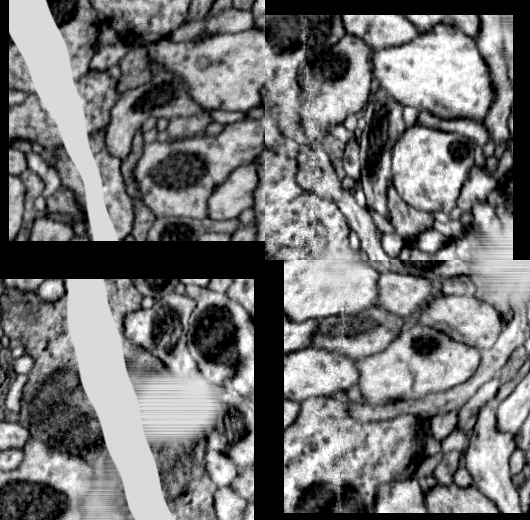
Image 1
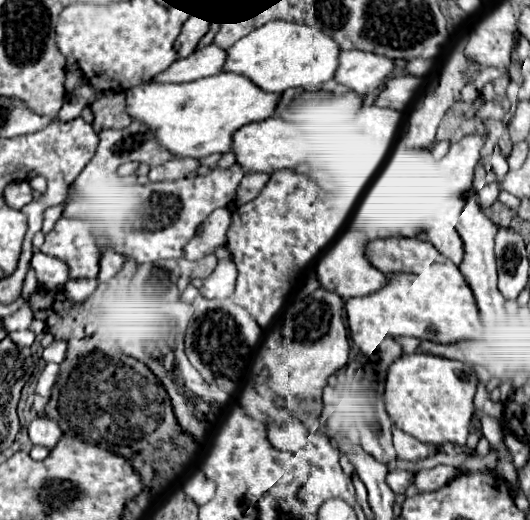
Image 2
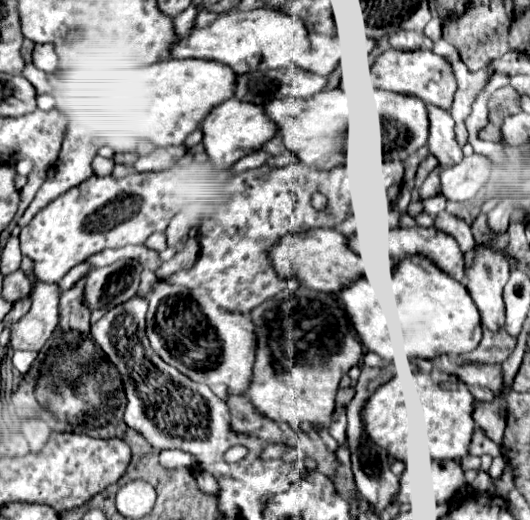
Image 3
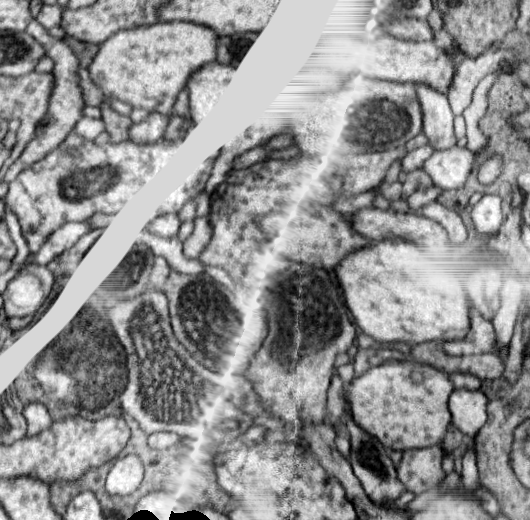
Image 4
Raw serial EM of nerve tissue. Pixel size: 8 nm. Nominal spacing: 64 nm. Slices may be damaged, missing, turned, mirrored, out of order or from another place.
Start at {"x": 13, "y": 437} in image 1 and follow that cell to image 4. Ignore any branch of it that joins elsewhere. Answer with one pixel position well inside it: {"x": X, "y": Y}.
{"x": 37, "y": 416}

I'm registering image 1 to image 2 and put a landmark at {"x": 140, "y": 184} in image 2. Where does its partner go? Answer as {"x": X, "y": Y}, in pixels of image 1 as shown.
{"x": 156, "y": 143}

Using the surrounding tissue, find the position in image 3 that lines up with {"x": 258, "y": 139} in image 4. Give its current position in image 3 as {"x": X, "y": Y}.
{"x": 240, "y": 148}

